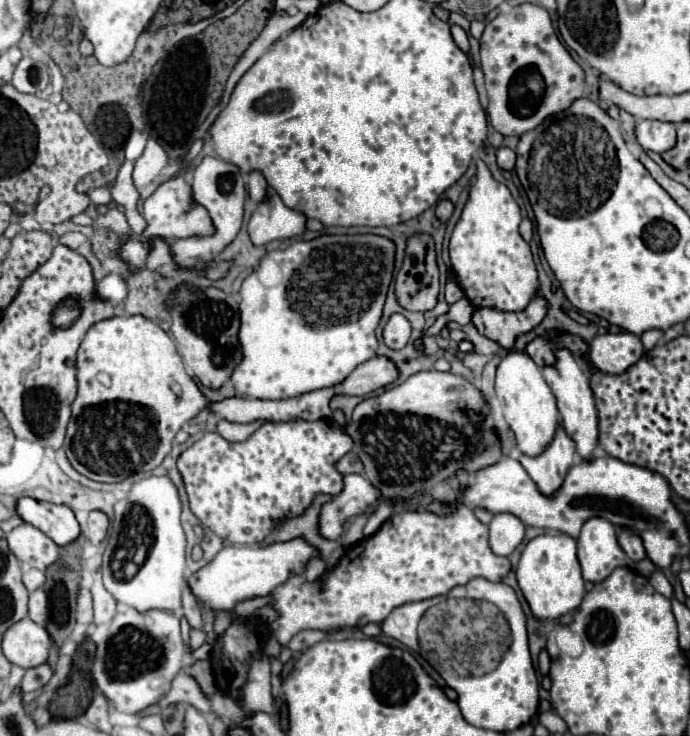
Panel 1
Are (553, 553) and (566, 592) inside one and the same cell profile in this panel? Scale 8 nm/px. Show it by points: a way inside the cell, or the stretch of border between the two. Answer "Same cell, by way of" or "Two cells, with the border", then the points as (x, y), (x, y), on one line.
Same cell, by way of (558, 584)

